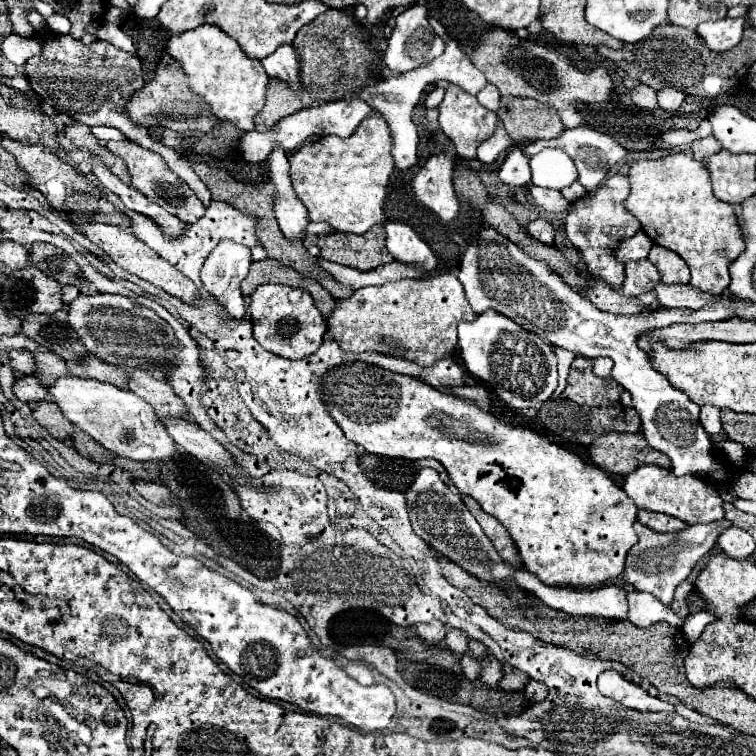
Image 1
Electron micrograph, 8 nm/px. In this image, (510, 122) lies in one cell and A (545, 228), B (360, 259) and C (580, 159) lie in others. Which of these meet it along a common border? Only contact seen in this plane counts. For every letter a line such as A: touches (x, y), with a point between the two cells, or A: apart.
A: apart
B: apart
C: touches (545, 138)

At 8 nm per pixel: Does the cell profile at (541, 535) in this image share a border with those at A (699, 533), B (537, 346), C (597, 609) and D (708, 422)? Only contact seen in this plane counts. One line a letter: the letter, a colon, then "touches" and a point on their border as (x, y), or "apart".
A: touches (629, 550)
B: touches (483, 383)
C: touches (561, 586)
D: apart

